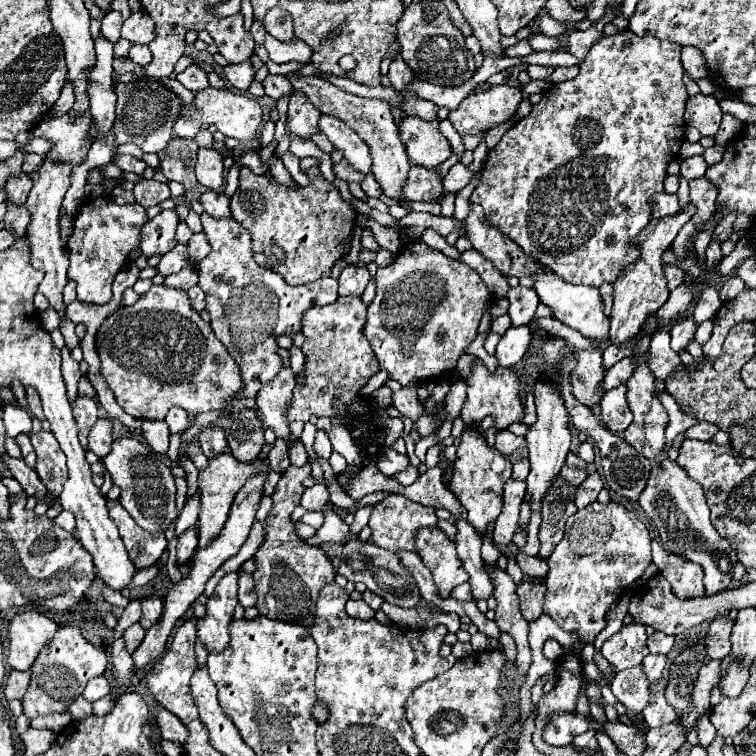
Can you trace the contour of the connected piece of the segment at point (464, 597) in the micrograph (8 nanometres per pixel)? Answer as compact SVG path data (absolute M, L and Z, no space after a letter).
M461 584L461 586L457 586L457 588L451 592L451 598L459 600L459 602L469 602L469 600L473 600L471 584Z

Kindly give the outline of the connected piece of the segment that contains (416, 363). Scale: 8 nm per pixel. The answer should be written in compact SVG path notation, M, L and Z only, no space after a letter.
M421 240L407 242L389 266L377 270L377 296L367 312L365 336L375 352L375 358L379 360L379 368L387 370L389 376L397 380L401 386L413 386L421 380L441 378L443 374L455 370L457 360L477 338L479 322L487 312L489 304L491 292L475 270L471 270L467 264L459 260L451 260L441 250L435 250Z

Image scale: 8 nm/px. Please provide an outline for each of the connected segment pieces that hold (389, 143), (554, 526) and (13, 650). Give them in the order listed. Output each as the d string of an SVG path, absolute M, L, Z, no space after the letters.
M289 72L287 78L291 80L293 88L295 90L301 90L309 96L309 100L323 112L323 114L329 114L329 116L337 116L339 120L343 120L349 128L355 128L355 132L369 144L371 148L371 158L373 158L373 176L377 178L377 182L381 184L383 188L383 194L391 196L391 198L397 198L397 200L403 200L401 198L401 184L403 180L407 178L407 170L411 168L409 160L407 160L407 154L405 154L405 148L403 148L403 142L399 140L399 130L397 130L397 124L391 116L391 106L385 102L385 100L371 100L371 98L363 98L357 95L353 95L349 92L345 92L343 88L331 84L329 80L323 80L323 78L315 78L315 76L309 76L309 78L299 78L295 72Z
M555 478L555 488L551 488L551 494L547 494L547 504L543 504L543 524L539 528L539 540L543 542L539 556L543 558L551 556L553 548L561 542L565 534L567 518L577 512L573 504L575 488L577 486Z
M23 612L11 618L9 628L9 658L15 670L29 670L41 650L53 640L59 624L39 612Z

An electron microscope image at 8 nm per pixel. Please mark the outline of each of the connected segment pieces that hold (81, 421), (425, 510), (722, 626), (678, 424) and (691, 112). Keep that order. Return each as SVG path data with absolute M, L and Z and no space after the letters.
M79 396L77 404L73 408L73 416L75 416L77 428L79 428L81 446L87 448L87 432L93 428L93 422L97 422L97 418L99 418L99 406L95 404L95 400Z
M391 494L383 502L375 504L373 514L369 518L369 526L373 530L373 534L371 534L373 544L377 544L381 548L387 548L391 552L397 552L397 550L417 552L415 540L413 540L417 528L419 526L435 526L435 524L437 524L437 516L435 516L435 510L431 506L417 504L409 498L405 498L403 494Z
M719 616L709 624L707 654L711 658L721 660L731 652L731 628L733 628L733 620L729 616Z
M667 390L659 392L657 398L659 398L659 402L665 406L665 412L667 412L667 416L669 416L669 426L667 426L667 429L665 430L667 442L664 450L667 452L672 446L673 438L675 438L679 432L687 430L689 426L693 426L697 420L695 420L691 414L683 412L683 410L679 408L677 400L675 400Z
M697 94L687 100L685 120L703 136L713 136L719 128L723 112L713 95Z

